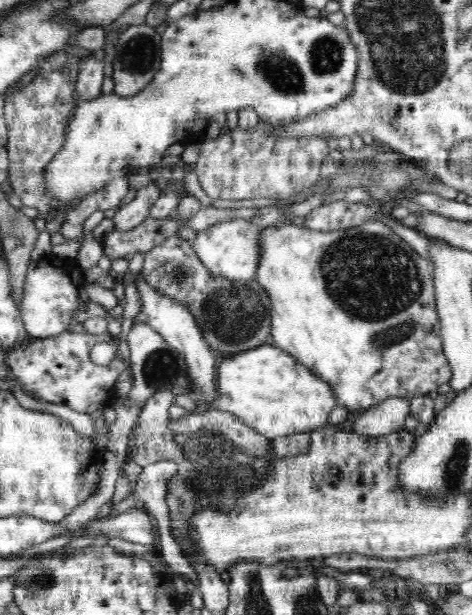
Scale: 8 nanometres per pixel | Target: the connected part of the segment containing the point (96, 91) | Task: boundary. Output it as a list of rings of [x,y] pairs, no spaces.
[[[93,54],[83,57],[79,63],[79,72],[75,87],[75,93],[79,96],[79,101],[89,101],[102,96],[105,64]]]

